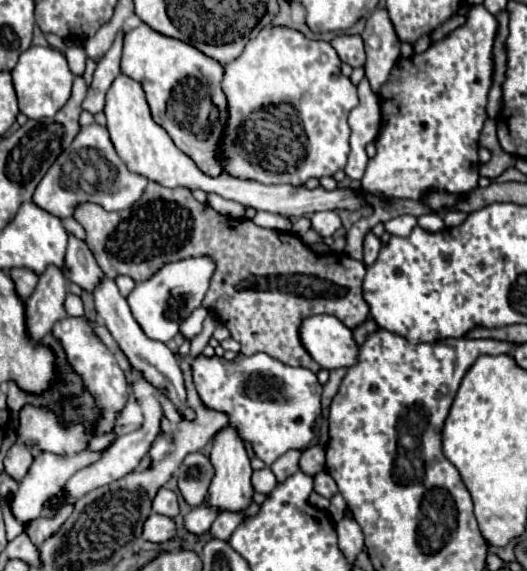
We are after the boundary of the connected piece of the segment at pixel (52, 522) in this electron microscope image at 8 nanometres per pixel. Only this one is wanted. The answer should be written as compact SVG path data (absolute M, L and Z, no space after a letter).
M65 504L53 518L37 518L31 521L31 526L29 526L29 538L35 546L41 546L43 540L53 532L53 530L58 530L59 527L67 520L67 518L73 512L73 504Z

